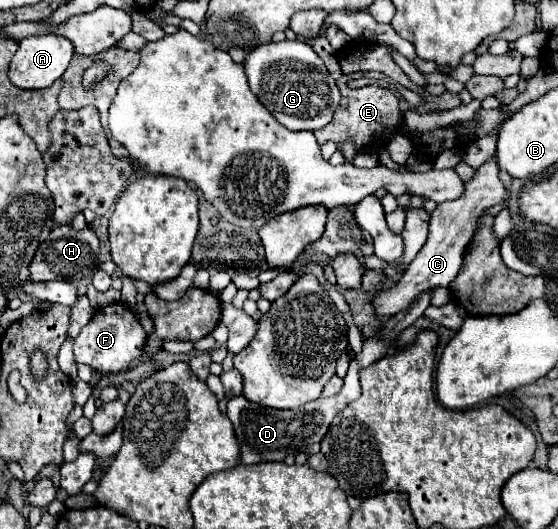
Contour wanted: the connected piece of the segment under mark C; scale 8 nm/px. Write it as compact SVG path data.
M490 158L484 166L480 166L476 170L474 178L470 182L466 182L464 196L438 204L436 210L430 214L430 232L428 232L426 244L416 254L416 258L410 262L410 266L402 274L400 282L396 286L392 286L390 290L382 290L374 298L374 302L372 302L374 314L378 318L394 316L400 310L406 310L420 292L424 292L428 288L438 288L438 286L450 286L450 282L458 276L458 270L462 268L464 250L476 232L478 216L496 204L504 204L506 200L508 200L508 190L502 186L502 182L498 178L496 160Z

